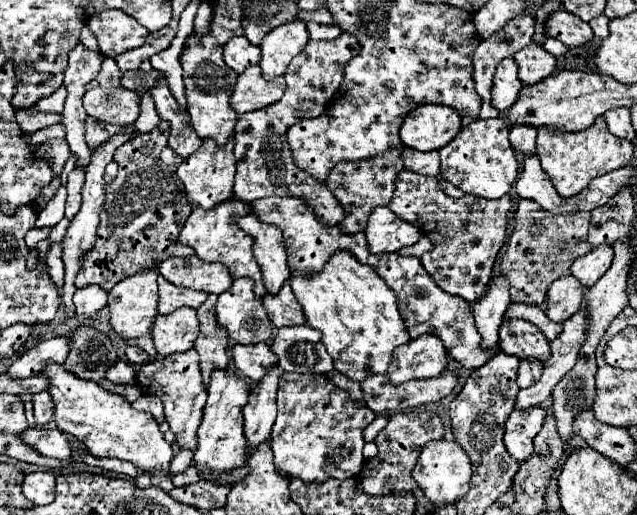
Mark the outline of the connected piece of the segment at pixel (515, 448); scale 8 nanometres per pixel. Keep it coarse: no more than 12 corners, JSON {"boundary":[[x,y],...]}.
{"boundary":[[544,408],[514,410],[506,422],[504,444],[524,462],[534,452]]}

